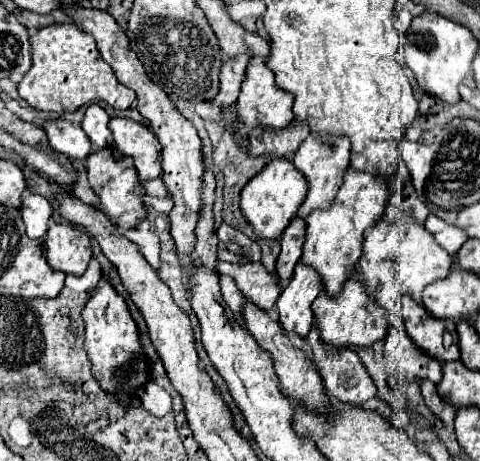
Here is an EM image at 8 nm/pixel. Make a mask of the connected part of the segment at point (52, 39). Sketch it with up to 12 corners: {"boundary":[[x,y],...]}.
{"boundary":[[78,25],[30,37],[20,97],[46,113],[92,101],[128,109],[122,87]]}

